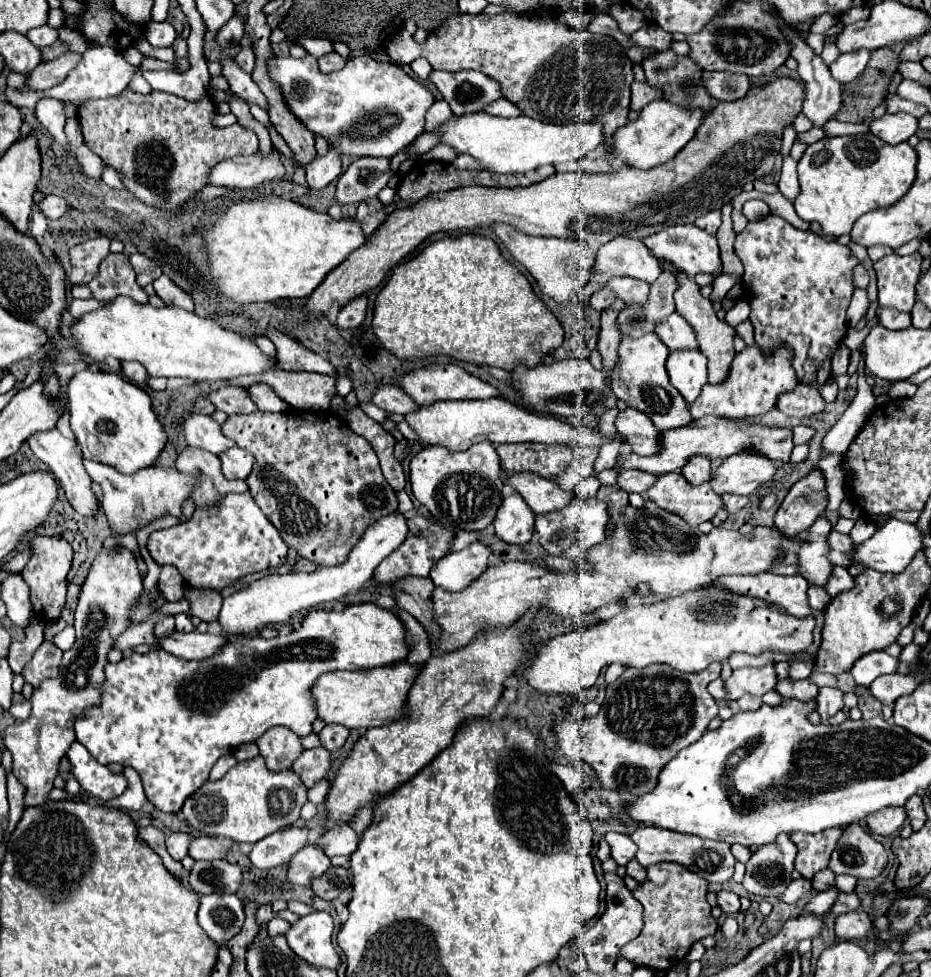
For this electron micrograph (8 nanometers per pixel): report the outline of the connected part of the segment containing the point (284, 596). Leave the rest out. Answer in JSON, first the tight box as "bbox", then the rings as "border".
{"bbox":[219,512,409,636],"border":[[[395,512],[371,524],[361,536],[361,540],[355,544],[355,548],[351,550],[347,562],[343,562],[341,566],[317,568],[311,574],[293,572],[293,574],[275,574],[275,576],[265,576],[255,580],[253,584],[249,584],[247,590],[235,592],[223,598],[223,608],[219,614],[223,632],[227,636],[237,636],[237,634],[247,634],[271,624],[283,624],[299,610],[309,610],[317,604],[335,602],[335,600],[343,600],[347,594],[357,594],[371,580],[375,568],[405,542],[407,534],[409,534],[407,518]]]}

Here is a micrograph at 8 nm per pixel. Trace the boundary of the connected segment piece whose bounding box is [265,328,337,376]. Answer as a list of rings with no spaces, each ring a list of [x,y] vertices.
[[[267,328],[265,336],[275,344],[277,356],[279,356],[279,360],[283,360],[285,370],[299,368],[299,370],[307,370],[307,372],[319,372],[319,374],[327,374],[327,376],[337,376],[337,370],[331,364],[327,364],[325,358],[321,358],[315,352],[309,352],[299,342],[291,340],[289,336],[281,334],[279,330]]]

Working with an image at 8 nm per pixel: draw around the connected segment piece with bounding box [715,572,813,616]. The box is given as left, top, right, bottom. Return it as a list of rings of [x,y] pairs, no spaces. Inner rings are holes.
[[[771,572],[755,576],[723,576],[715,580],[715,586],[727,588],[727,592],[739,596],[779,604],[793,616],[809,616],[813,612],[807,604],[807,580],[803,580],[803,576],[779,576]]]

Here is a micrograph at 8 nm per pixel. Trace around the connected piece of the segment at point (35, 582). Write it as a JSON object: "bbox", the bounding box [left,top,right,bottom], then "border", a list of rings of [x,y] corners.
{"bbox":[21,536,73,620],"border":[[[35,536],[31,542],[31,558],[27,566],[21,570],[23,580],[31,588],[31,604],[33,612],[41,620],[57,620],[65,608],[67,596],[67,574],[71,568],[73,548],[65,538],[57,536]]]}

